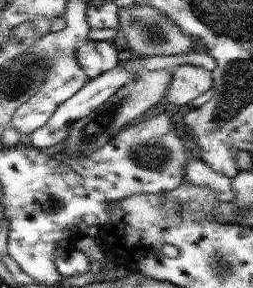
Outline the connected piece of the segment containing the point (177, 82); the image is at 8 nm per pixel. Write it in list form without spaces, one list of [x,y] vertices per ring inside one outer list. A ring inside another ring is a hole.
[[[190,64],[179,65],[173,69],[173,81],[170,83],[164,99],[166,105],[189,105],[213,87],[213,75],[210,70]]]

